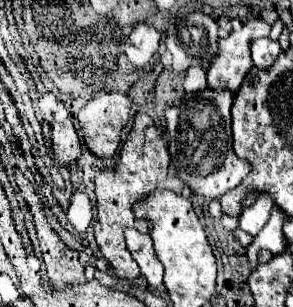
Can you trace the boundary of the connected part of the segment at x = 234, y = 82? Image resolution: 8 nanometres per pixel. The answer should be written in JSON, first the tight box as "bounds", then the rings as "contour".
{"bounds":[207,18,271,92],"contour":[[[253,18],[247,20],[241,30],[235,30],[225,40],[219,40],[219,52],[207,70],[207,86],[213,90],[237,92],[253,66],[251,42],[255,38],[269,36],[269,30],[271,26],[267,22]]]}

